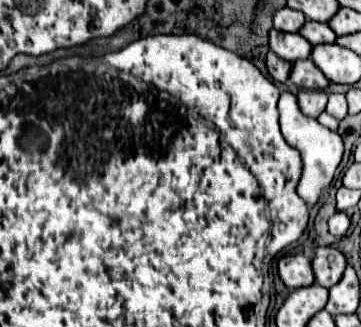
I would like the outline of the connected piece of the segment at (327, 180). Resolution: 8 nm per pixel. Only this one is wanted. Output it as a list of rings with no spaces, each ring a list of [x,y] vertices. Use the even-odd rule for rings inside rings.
[[[281,92],[279,114],[281,114],[279,124],[281,124],[283,138],[287,140],[287,144],[291,144],[293,148],[299,150],[301,160],[303,160],[303,174],[301,174],[301,180],[299,180],[299,186],[297,186],[297,194],[309,206],[315,206],[319,202],[321,192],[333,182],[335,170],[337,170],[337,166],[343,158],[343,140],[337,132],[321,126],[315,118],[305,116],[297,106],[297,96],[291,94],[291,92]]]

